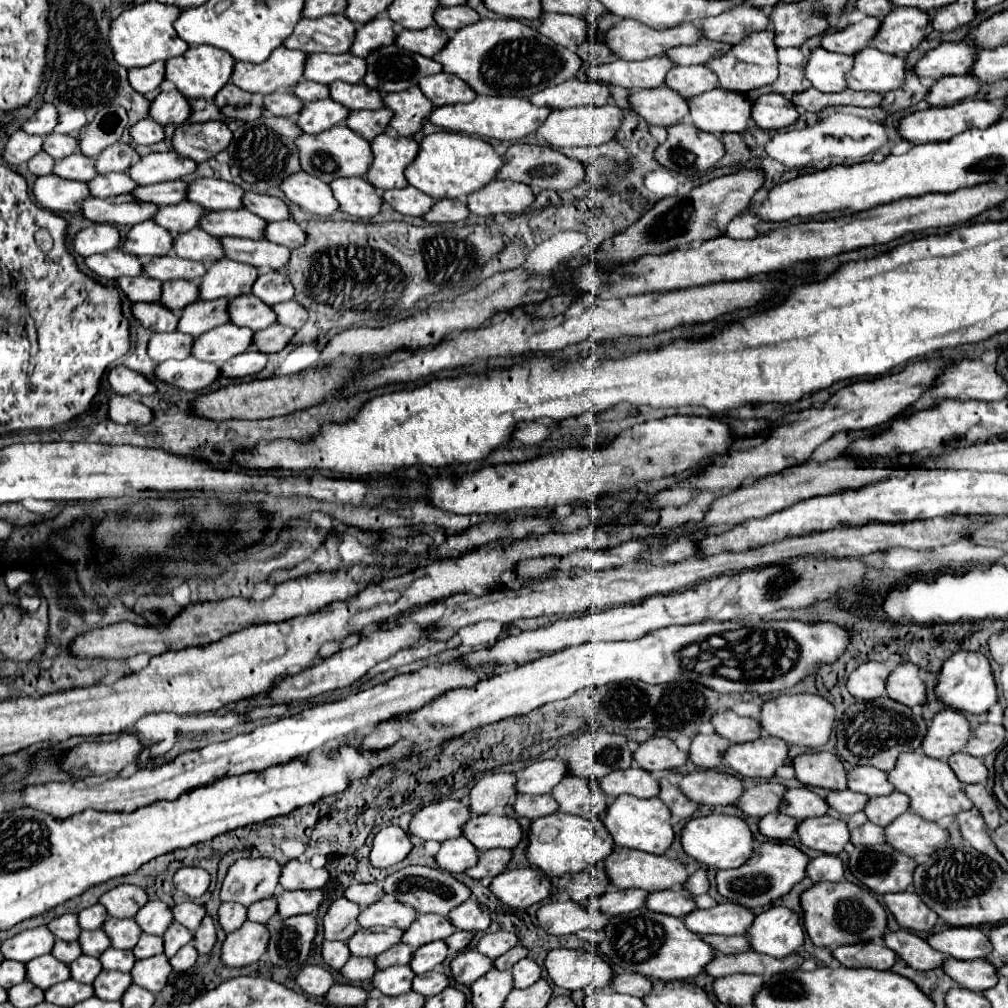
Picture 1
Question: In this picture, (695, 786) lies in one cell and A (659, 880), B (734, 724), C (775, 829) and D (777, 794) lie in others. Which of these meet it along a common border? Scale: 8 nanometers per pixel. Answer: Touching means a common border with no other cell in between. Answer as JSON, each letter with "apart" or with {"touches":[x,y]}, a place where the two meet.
{"A":"apart","B":"apart","C":"apart","D":{"touches":[740,795]}}

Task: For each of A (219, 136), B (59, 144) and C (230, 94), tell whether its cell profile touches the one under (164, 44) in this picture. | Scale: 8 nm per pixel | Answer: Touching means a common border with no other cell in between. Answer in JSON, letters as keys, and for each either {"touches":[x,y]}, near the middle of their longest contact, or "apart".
{"A":"apart","B":"apart","C":"apart"}

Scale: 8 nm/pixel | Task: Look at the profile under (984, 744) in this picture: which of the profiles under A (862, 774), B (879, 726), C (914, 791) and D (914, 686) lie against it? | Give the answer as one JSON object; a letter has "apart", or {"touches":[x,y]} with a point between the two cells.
{"A":"apart","B":"apart","C":"apart","D":"apart"}

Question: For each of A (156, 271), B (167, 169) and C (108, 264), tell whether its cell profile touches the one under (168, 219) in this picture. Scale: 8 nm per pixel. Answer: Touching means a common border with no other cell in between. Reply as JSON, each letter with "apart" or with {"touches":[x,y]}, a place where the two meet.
{"A":"apart","B":"apart","C":"apart"}

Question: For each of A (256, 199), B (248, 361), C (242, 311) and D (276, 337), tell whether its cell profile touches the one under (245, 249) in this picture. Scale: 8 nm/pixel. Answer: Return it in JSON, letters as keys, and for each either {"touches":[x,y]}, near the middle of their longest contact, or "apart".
{"A":"apart","B":"apart","C":"apart","D":"apart"}

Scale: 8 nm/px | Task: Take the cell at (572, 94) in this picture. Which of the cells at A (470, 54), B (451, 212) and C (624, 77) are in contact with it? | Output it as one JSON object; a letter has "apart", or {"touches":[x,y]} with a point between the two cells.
{"A":{"touches":[551,86]},"B":"apart","C":{"touches":[600,82]}}

